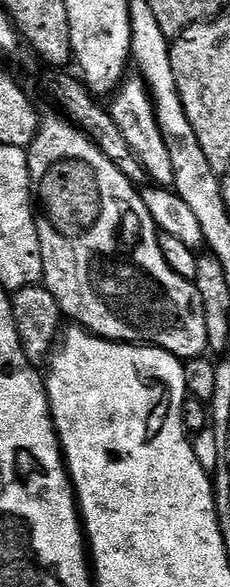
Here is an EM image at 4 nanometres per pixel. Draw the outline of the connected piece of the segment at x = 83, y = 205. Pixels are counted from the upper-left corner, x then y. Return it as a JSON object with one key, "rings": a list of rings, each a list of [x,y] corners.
{"rings":[[[63,115],[60,116],[48,116],[45,120],[43,117],[39,121],[36,136],[26,149],[28,154],[28,173],[32,179],[32,194],[35,203],[38,205],[36,229],[38,230],[40,253],[42,254],[43,287],[47,288],[50,294],[54,296],[60,305],[61,313],[67,319],[69,316],[72,322],[91,332],[94,336],[100,336],[104,340],[115,340],[121,344],[138,344],[161,348],[170,354],[174,354],[182,362],[201,359],[209,351],[204,297],[201,289],[196,289],[197,285],[193,281],[174,274],[174,270],[170,270],[166,258],[162,258],[160,232],[150,214],[150,210],[146,206],[143,195],[138,191],[137,185],[129,181],[115,162],[111,161],[97,144],[92,143],[88,136],[72,120],[65,118]]]}

